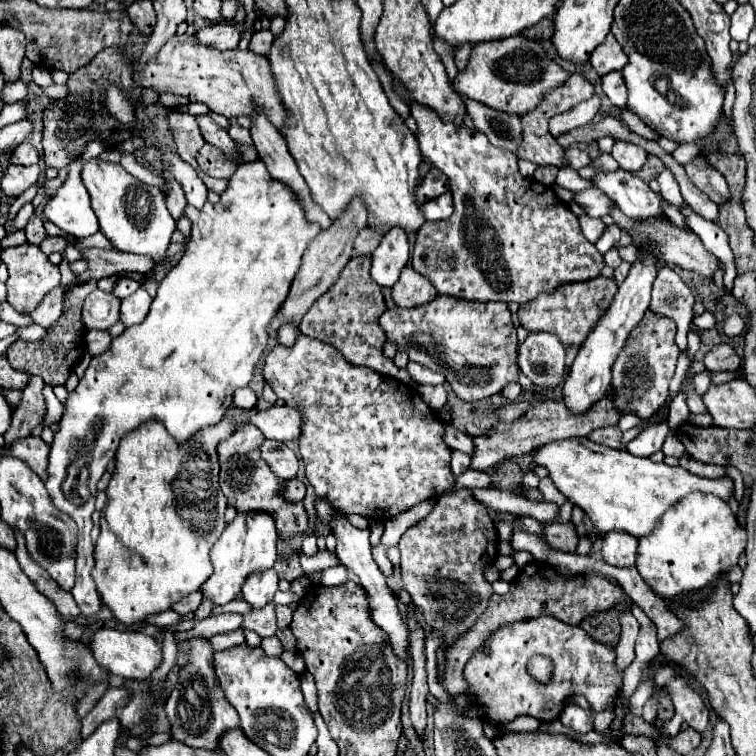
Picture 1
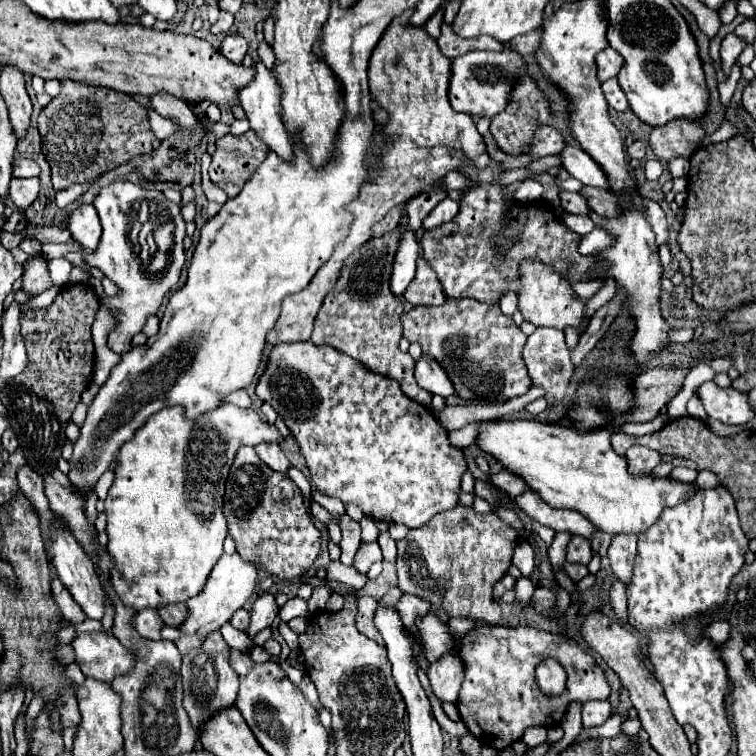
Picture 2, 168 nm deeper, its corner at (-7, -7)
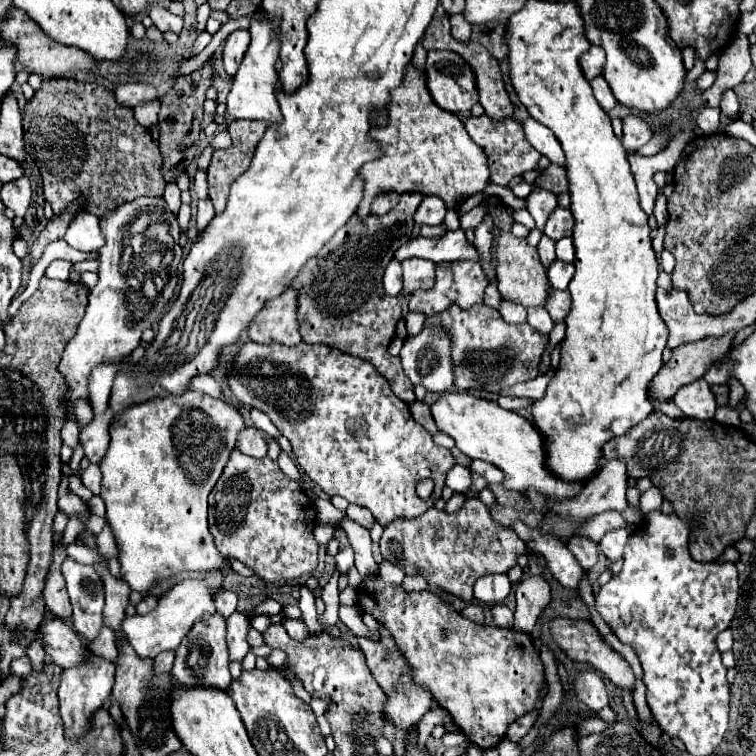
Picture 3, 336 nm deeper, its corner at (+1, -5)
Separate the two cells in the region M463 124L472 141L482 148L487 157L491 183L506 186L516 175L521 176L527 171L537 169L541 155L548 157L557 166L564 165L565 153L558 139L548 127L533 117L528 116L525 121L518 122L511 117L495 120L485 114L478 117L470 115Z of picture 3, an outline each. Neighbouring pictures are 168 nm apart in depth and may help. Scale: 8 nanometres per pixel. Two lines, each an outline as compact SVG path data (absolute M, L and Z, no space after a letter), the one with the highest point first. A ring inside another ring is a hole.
M484 114L478 117L470 115L463 124L472 141L482 148L487 157L491 183L506 186L516 175L521 176L527 171L538 168L541 154L528 143L521 122L511 117L495 120Z
M528 116L528 119L521 122L524 135L528 139L528 143L536 149L541 155L548 157L552 163L557 166L563 166L565 162L565 153L560 146L558 139L548 127Z

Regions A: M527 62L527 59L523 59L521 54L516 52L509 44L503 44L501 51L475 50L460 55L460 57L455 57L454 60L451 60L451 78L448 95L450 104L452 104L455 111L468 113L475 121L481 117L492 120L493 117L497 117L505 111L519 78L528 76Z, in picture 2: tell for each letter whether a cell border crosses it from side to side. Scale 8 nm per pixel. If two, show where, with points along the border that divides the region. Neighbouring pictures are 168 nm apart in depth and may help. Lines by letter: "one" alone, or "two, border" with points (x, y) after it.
A: one

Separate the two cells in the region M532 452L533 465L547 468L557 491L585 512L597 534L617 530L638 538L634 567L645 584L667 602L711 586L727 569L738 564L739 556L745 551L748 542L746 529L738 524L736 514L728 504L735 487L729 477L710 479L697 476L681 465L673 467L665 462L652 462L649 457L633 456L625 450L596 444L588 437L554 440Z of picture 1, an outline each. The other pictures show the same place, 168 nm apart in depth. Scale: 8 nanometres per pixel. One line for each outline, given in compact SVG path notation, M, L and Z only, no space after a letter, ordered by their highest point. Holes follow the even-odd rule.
M588 437L554 440L532 452L533 465L547 468L557 491L585 512L599 535L617 530L639 539L649 534L661 515L686 494L711 493L728 501L734 493L735 483L729 477L710 479L697 476L681 465L673 467L665 462L652 462L649 457L633 456L625 450L596 444Z
M691 492L686 494L680 502L668 508L649 534L639 537L634 567L645 584L659 598L672 602L683 595L689 595L711 586L715 579L727 569L738 564L738 558L745 551L747 542L746 529L738 524L736 514L731 511L728 501L711 493Z

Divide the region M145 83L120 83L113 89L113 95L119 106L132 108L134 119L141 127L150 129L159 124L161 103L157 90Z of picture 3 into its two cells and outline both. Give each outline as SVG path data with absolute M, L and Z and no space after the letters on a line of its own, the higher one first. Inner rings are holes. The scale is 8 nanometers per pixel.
M120 83L116 84L113 89L113 95L119 106L136 108L140 102L151 102L159 100L157 90L153 85L145 83Z
M151 100L151 102L140 102L136 108L132 108L134 119L141 127L150 129L154 124L159 124L159 111L161 103L159 100Z

